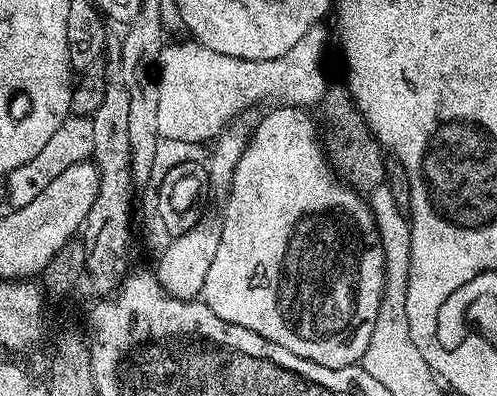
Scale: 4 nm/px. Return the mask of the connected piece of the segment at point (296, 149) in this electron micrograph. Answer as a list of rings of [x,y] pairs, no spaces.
[[[285,106],[275,107],[267,112],[270,113],[253,127],[250,143],[246,145],[244,154],[236,166],[236,174],[225,197],[226,213],[221,213],[220,216],[222,221],[220,246],[216,246],[216,255],[212,257],[208,278],[204,278],[201,299],[210,307],[212,314],[216,314],[216,318],[232,322],[236,326],[244,326],[244,330],[252,330],[260,334],[260,338],[276,342],[276,346],[284,346],[284,350],[292,350],[292,354],[308,362],[316,362],[329,368],[353,368],[361,361],[364,350],[368,350],[368,342],[372,339],[372,330],[376,327],[376,314],[380,314],[384,294],[386,267],[378,227],[370,212],[369,203],[349,184],[343,182],[338,173],[330,167],[324,145],[319,139],[320,128],[315,117],[309,111]]]

